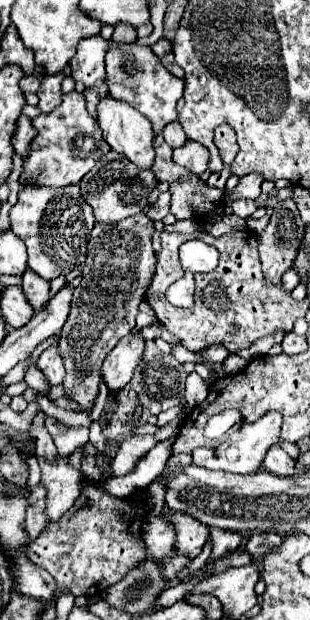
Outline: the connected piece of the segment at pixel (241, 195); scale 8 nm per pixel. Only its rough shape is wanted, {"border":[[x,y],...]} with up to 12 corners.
{"border":[[260,173],[244,175],[234,189],[224,189],[228,201],[258,199]]}

